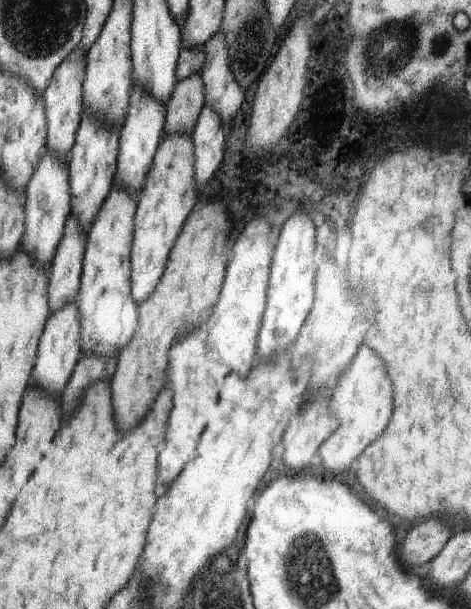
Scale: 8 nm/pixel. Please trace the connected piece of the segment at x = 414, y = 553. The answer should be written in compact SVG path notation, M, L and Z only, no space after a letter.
M441 520L423 522L409 531L399 552L404 564L411 566L428 563L438 555L443 544L451 538L451 532Z

